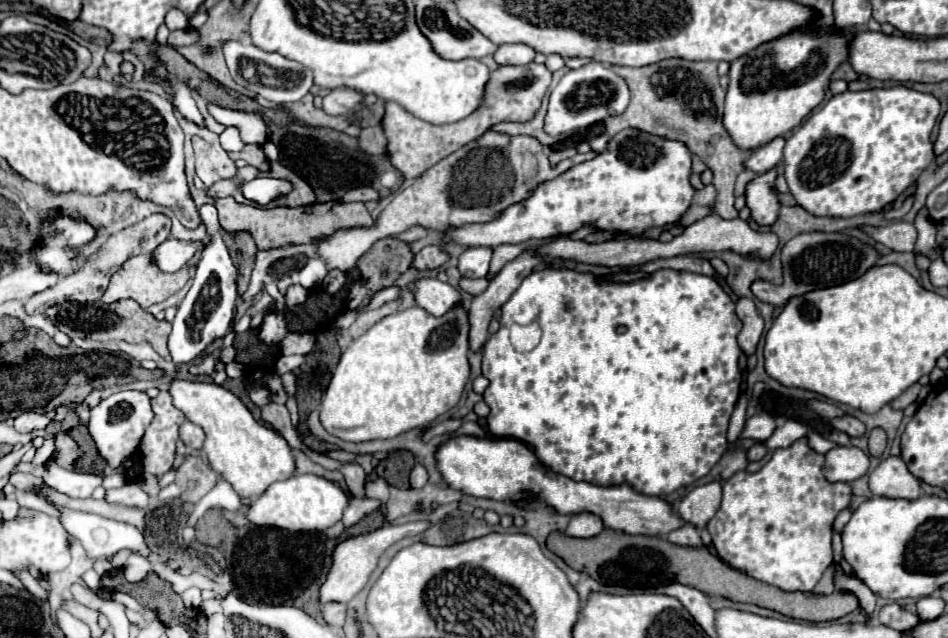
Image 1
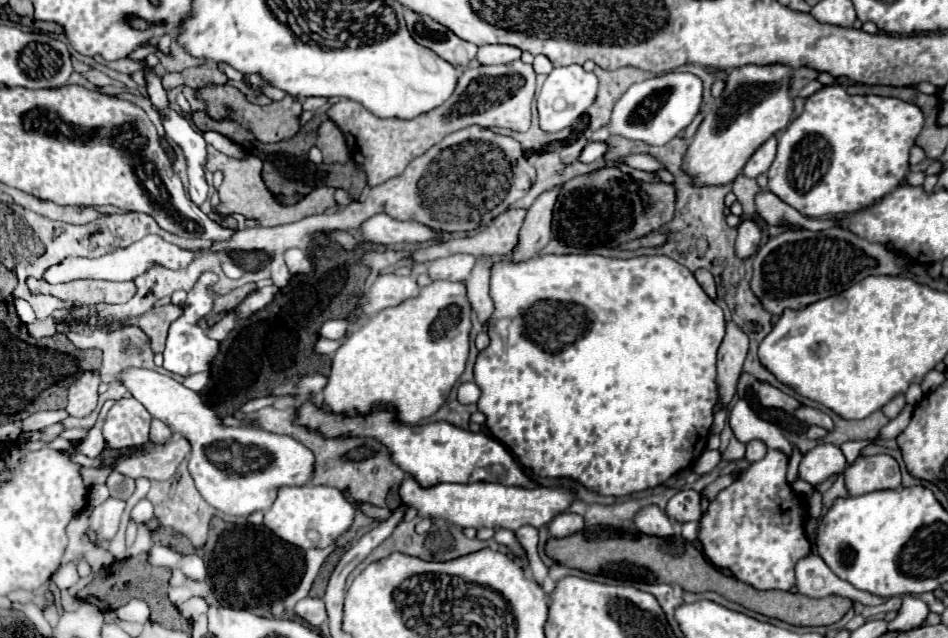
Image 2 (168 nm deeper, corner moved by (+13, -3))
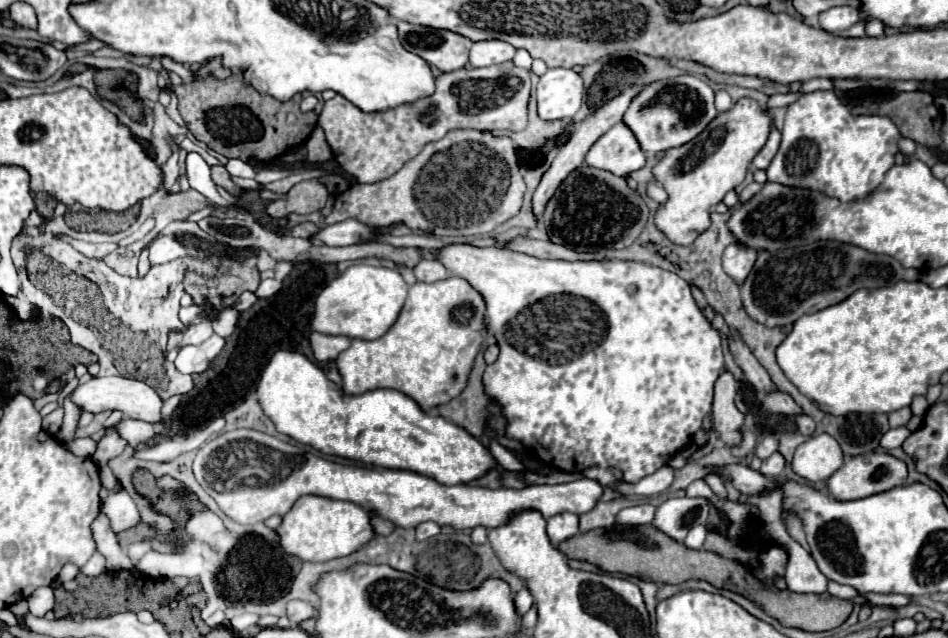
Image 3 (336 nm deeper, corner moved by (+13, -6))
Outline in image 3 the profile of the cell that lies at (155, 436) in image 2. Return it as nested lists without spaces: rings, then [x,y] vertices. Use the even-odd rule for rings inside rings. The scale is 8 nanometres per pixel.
[[[122,419],[118,425],[116,425],[116,431],[118,435],[128,441],[128,445],[138,445],[142,441],[150,441],[154,435],[156,435],[156,429],[152,423],[146,423],[146,421],[134,421],[134,419]]]

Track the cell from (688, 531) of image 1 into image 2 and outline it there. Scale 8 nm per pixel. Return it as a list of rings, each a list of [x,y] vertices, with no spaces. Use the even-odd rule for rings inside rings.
[[[646,506],[644,510],[640,510],[636,514],[634,522],[636,522],[638,530],[644,532],[644,534],[648,534],[648,536],[668,538],[668,536],[674,536],[676,534],[674,522],[658,506]]]

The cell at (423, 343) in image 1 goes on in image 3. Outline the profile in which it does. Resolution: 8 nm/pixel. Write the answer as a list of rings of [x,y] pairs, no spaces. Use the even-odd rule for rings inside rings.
[[[448,277],[436,283],[418,281],[410,287],[410,293],[402,309],[402,315],[398,317],[398,323],[394,323],[394,327],[386,335],[382,335],[382,339],[376,339],[370,343],[362,339],[354,339],[352,345],[344,353],[340,353],[336,365],[344,379],[342,389],[348,395],[360,395],[372,389],[392,387],[412,397],[422,409],[450,403],[466,387],[468,377],[474,367],[474,359],[486,335],[488,335],[488,325],[486,325],[484,297],[466,279]]]

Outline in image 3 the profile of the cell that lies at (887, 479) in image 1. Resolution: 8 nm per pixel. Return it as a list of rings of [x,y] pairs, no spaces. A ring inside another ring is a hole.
[[[868,453],[868,455],[856,455],[844,461],[844,465],[834,471],[826,479],[826,491],[830,497],[838,501],[854,501],[854,499],[864,499],[876,493],[884,493],[888,489],[894,489],[902,485],[908,477],[908,467],[904,461],[892,457],[890,453]]]

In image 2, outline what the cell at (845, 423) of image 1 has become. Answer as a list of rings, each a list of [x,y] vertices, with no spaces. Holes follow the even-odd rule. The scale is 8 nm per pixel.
[[[800,406],[796,412],[796,418],[806,422],[808,426],[820,426],[820,428],[826,428],[826,430],[834,430],[834,422],[828,414],[824,414],[822,410],[816,410],[816,408],[808,408],[808,406]]]

